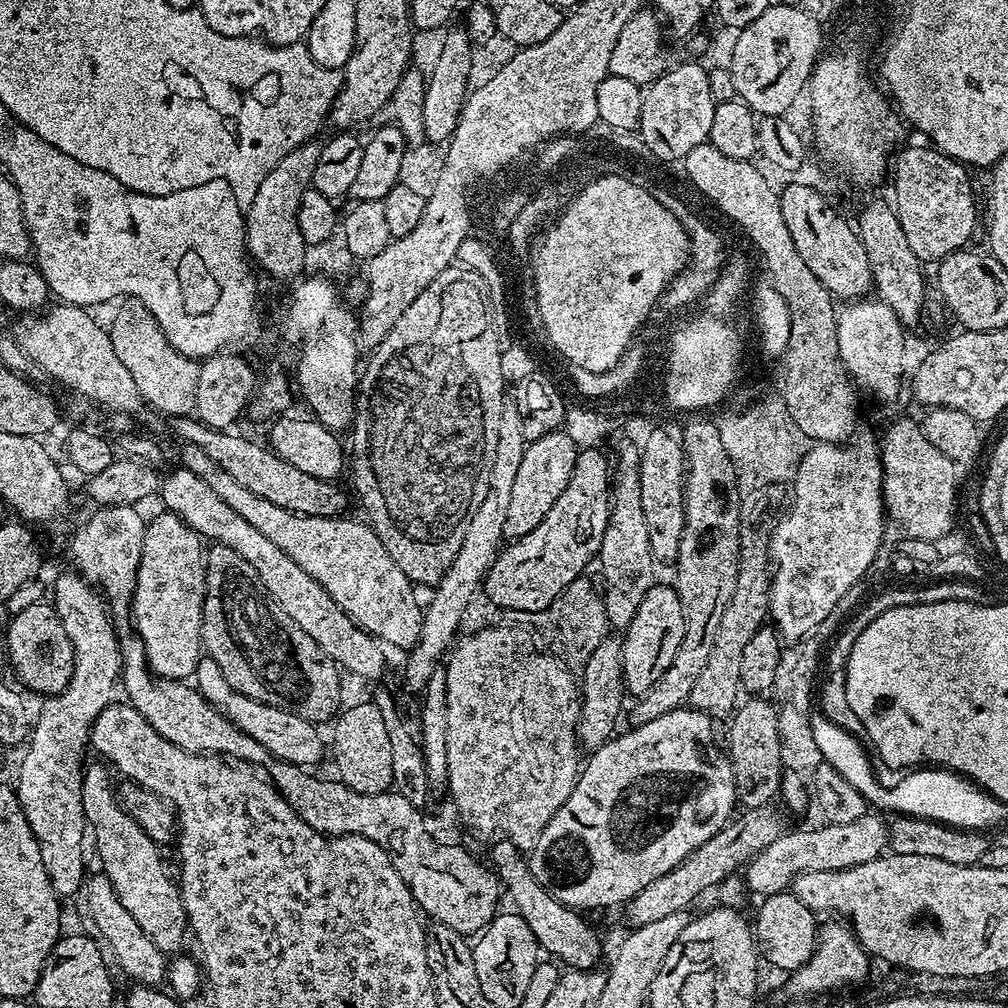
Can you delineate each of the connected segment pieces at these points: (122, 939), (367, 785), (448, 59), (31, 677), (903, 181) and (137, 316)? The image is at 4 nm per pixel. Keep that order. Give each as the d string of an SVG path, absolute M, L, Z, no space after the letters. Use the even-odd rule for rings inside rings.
M103 874L85 875L79 895L84 896L84 908L88 911L93 926L96 927L95 935L103 941L106 948L106 943L108 943L107 951L110 956L110 951L112 951L113 956L111 959L113 961L116 959L120 963L120 968L129 976L129 981L149 986L163 985L166 980L165 953L160 952L158 946L154 946L154 942L150 942L150 938L146 938L142 926L138 926L138 922L134 922L130 910L126 910L126 906L122 906L122 902L118 902L118 894L114 894L114 886L110 886L110 878L106 878Z
M371 702L343 709L335 717L330 740L330 756L336 759L335 775L358 794L378 794L393 787L389 735L378 707Z
M463 27L447 29L442 54L438 62L430 69L424 86L424 105L422 106L422 122L424 123L424 140L428 142L451 141L460 111L470 91L468 79L472 76L472 49L474 43Z
M51 603L28 604L8 624L6 660L12 663L16 676L32 692L41 692L41 697L56 696L70 682L74 670L74 650L66 630L56 616Z
M916 148L905 158L904 165L900 168L900 189L896 192L894 207L906 234L906 242L920 261L944 260L950 253L961 251L967 245L964 243L971 238L972 231L976 228L976 200L972 197L972 180L968 177L968 172L969 169L965 165L944 152L923 152L922 149Z
M129 299L120 306L112 324L110 323L114 354L118 354L122 366L130 370L145 405L149 409L157 408L160 412L168 412L167 414L191 413L200 364L193 357L184 356L168 344L166 334L160 329L150 310L146 310L146 306L140 301Z

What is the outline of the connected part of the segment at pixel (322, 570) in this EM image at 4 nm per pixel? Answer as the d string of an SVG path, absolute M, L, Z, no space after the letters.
M181 443L179 447L182 467L202 478L202 482L206 482L206 486L210 486L210 490L230 506L230 510L238 510L254 530L266 534L278 550L294 558L294 562L298 562L310 578L324 587L326 594L342 606L359 628L385 645L393 644L403 650L415 646L423 624L422 604L412 593L412 581L398 570L394 558L386 554L386 546L382 546L378 534L374 534L367 523L359 524L356 520L335 516L302 516L298 512L287 512L285 508L274 506L274 502L266 502L266 498L258 498L258 494L250 494L246 486L234 482L234 478L230 478L230 474L226 474L226 470L222 470L200 446Z

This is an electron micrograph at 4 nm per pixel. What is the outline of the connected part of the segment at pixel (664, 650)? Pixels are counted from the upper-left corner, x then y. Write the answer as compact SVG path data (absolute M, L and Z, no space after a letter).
M660 582L653 583L652 589L644 595L634 620L624 636L621 646L622 670L624 671L624 686L633 697L639 698L644 692L650 691L665 674L670 662L674 661L678 646L683 642L684 620L682 602L675 587L668 588Z

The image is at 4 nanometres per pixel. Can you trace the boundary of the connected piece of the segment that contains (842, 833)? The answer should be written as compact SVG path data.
M867 812L860 818L847 824L819 824L816 828L802 828L792 832L785 831L775 839L770 846L766 846L752 858L745 867L744 877L747 887L758 896L772 895L785 891L792 883L792 879L798 873L806 870L832 870L849 868L852 865L860 865L862 862L870 862L881 855L888 845L887 821L882 820L876 812Z

